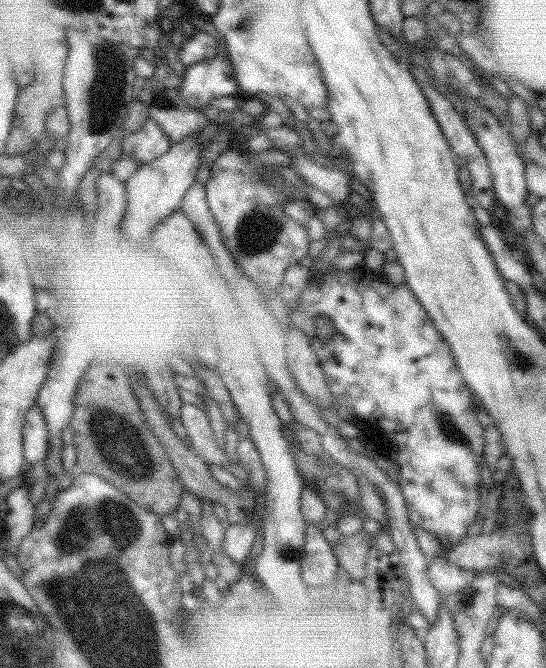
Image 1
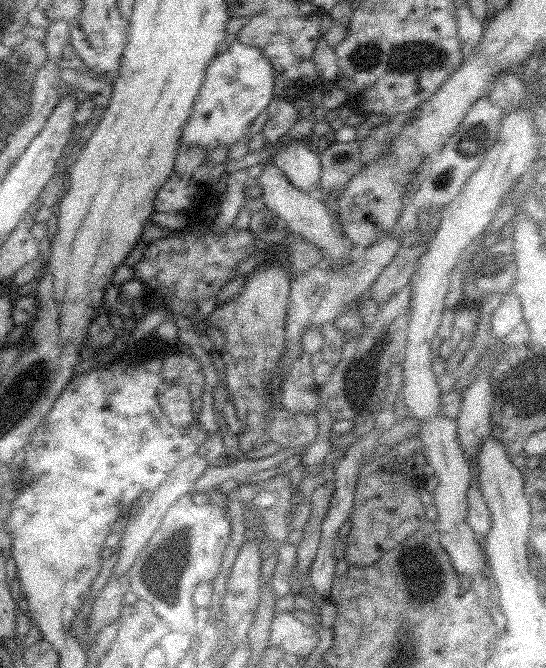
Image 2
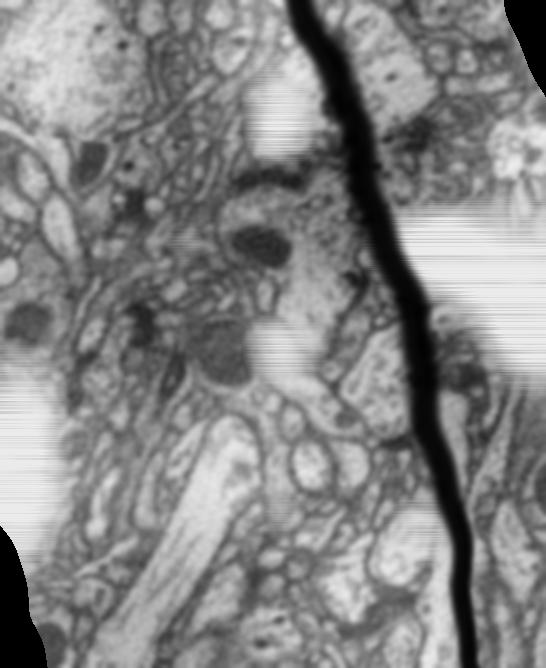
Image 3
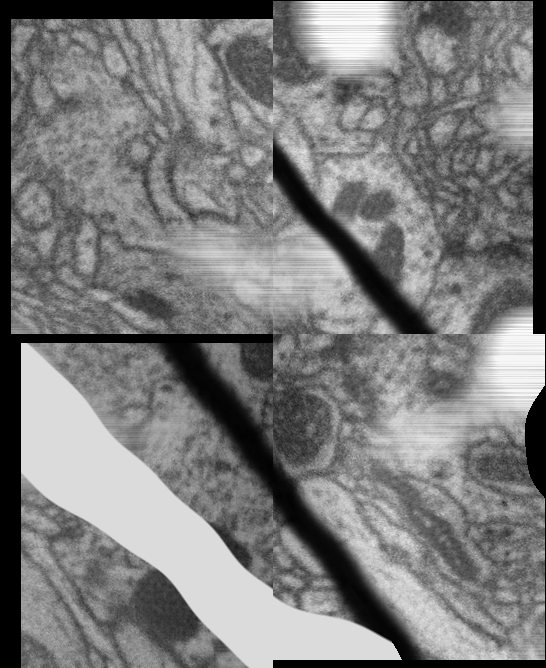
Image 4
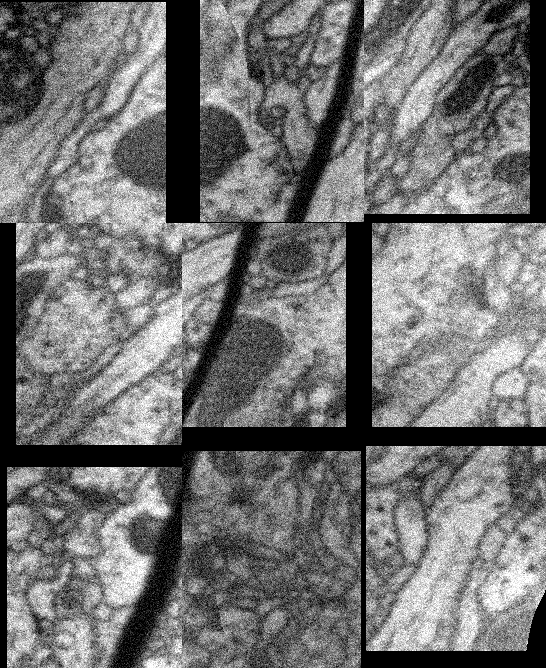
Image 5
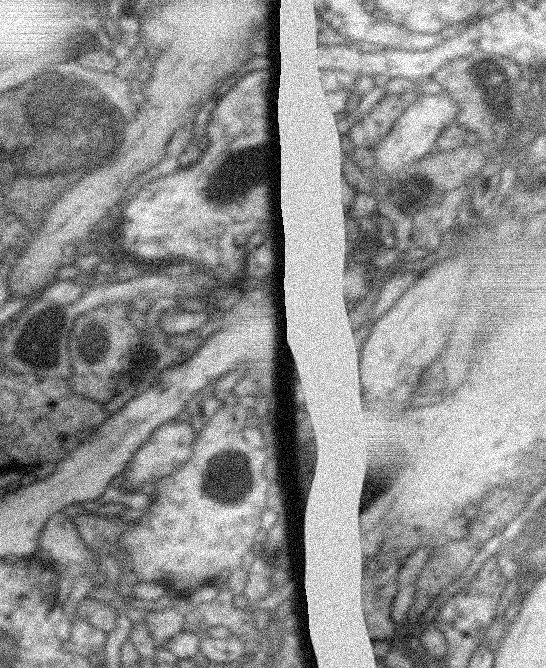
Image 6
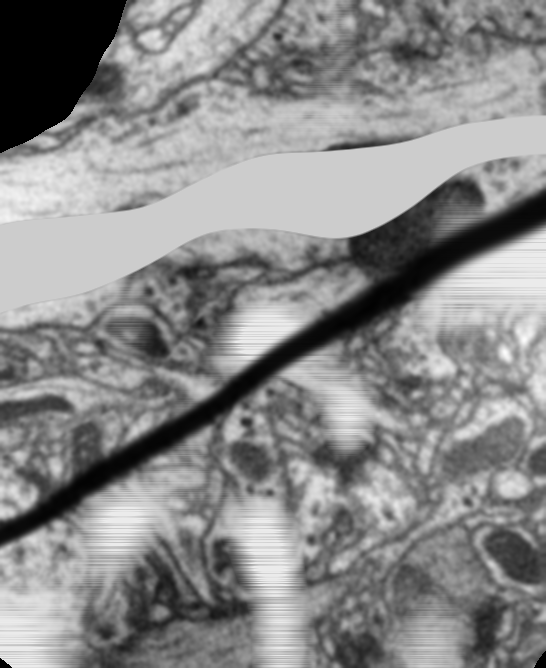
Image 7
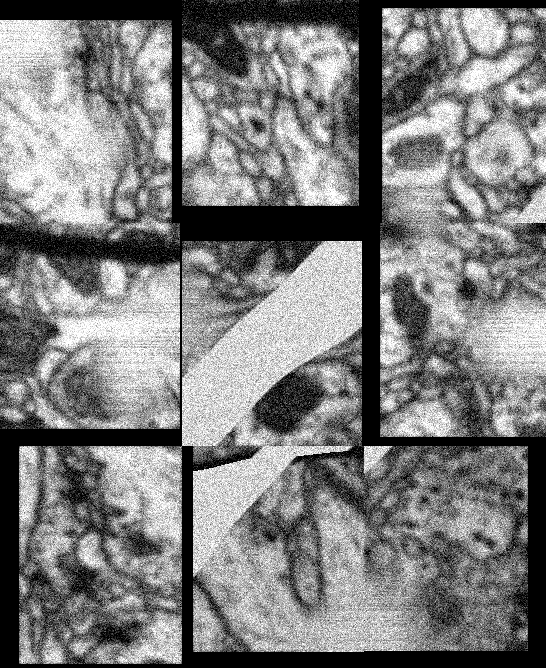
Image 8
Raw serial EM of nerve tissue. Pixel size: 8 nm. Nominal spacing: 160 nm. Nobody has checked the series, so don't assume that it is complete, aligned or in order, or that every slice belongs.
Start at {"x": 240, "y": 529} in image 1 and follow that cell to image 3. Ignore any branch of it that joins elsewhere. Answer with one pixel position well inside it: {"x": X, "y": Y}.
{"x": 149, "y": 20}

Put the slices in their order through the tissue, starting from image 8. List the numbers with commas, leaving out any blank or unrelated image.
8, 7, 6, 5, 4, 3, 2, 1

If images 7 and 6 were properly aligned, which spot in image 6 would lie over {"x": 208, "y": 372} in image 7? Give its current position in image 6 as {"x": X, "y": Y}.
{"x": 433, "y": 255}

